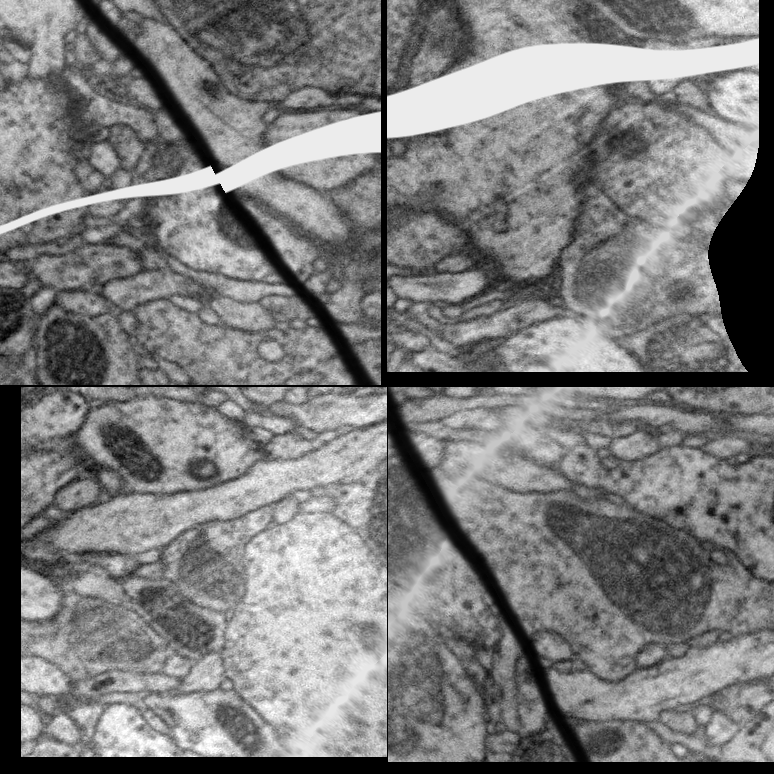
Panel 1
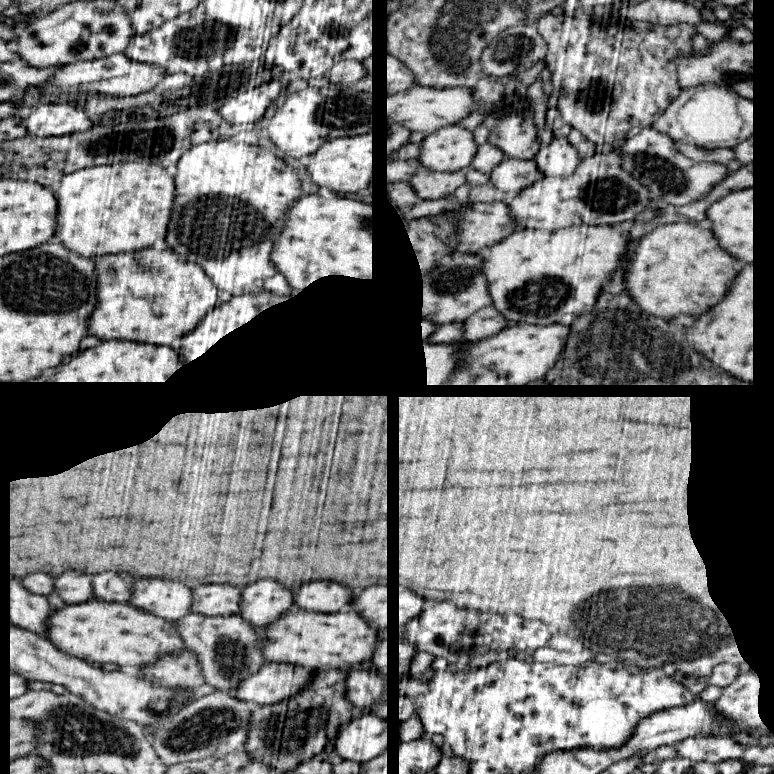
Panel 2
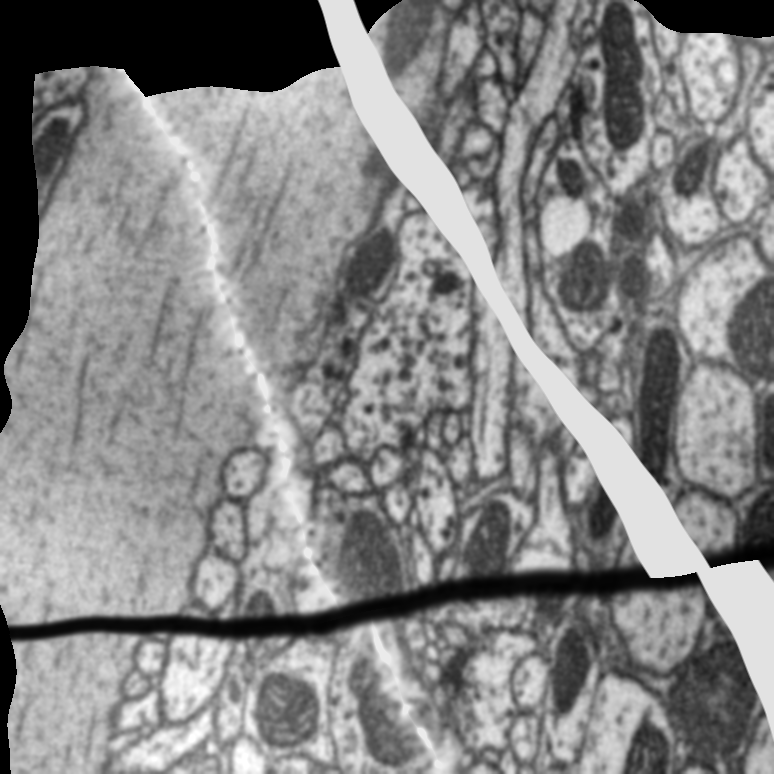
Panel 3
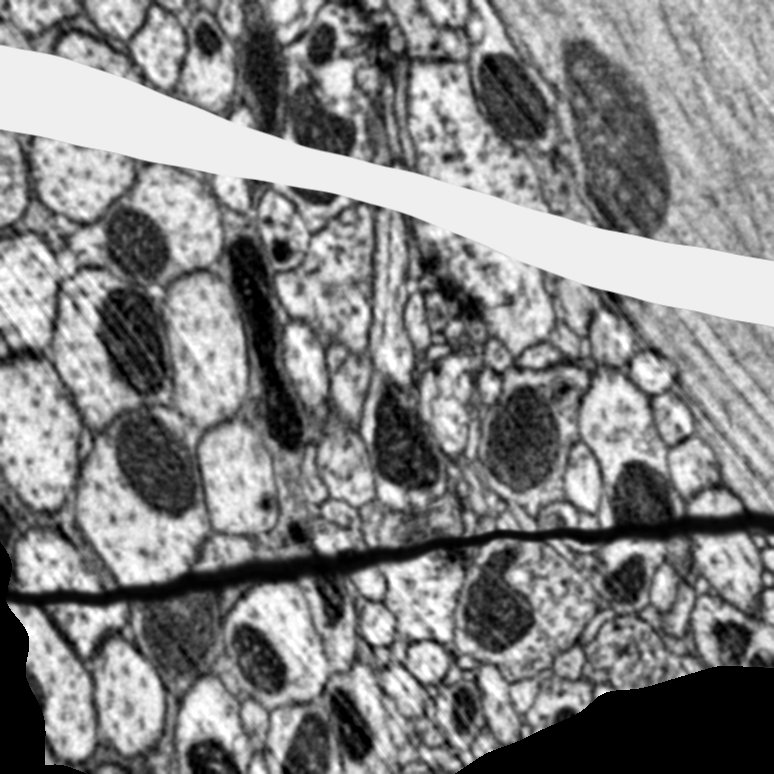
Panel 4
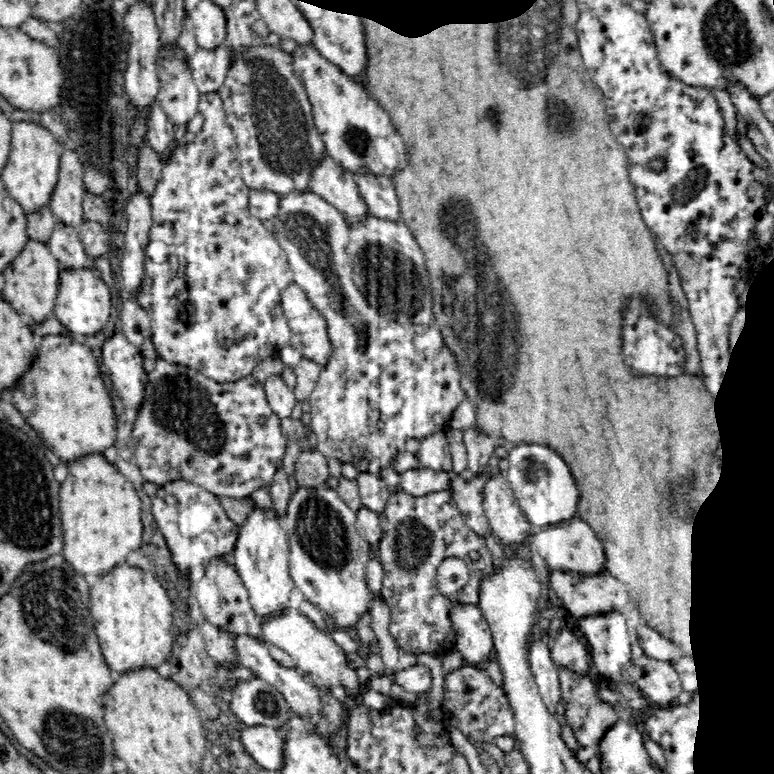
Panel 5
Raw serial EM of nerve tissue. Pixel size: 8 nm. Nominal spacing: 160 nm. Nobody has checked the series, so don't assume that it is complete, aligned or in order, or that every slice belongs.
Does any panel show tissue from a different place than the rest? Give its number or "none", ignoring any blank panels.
1

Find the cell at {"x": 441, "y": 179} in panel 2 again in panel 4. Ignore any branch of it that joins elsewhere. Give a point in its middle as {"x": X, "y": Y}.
{"x": 406, "y": 691}

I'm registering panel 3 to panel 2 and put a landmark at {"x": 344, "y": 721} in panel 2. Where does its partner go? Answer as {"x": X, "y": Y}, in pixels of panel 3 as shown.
{"x": 376, "y": 505}

